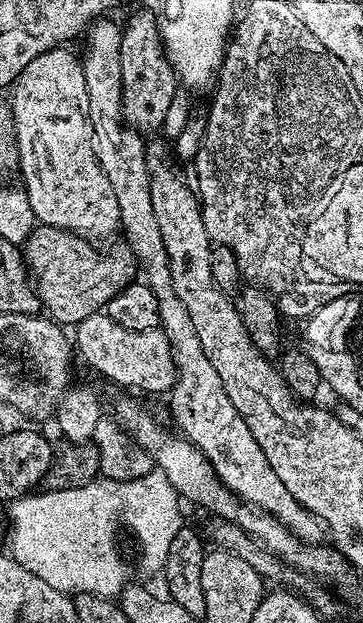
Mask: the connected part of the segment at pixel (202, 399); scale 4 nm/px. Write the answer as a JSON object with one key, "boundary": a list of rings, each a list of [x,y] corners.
{"boundary":[[[105,16],[94,21],[88,27],[89,47],[85,50],[85,58],[80,59],[83,68],[83,80],[87,84],[87,112],[93,129],[93,145],[97,152],[97,159],[107,176],[111,180],[111,188],[115,188],[115,200],[119,200],[119,216],[121,217],[120,229],[125,230],[124,241],[130,250],[136,265],[143,273],[143,280],[155,292],[155,300],[159,302],[160,329],[164,330],[167,340],[173,345],[173,358],[177,361],[177,378],[173,382],[172,390],[168,391],[169,410],[173,413],[173,422],[178,426],[184,439],[192,444],[200,454],[211,464],[211,468],[219,476],[221,483],[232,494],[237,495],[242,502],[264,512],[273,514],[295,536],[299,536],[305,542],[320,543],[323,538],[323,527],[319,519],[287,488],[283,488],[283,480],[275,476],[271,464],[267,464],[267,456],[263,456],[263,448],[255,444],[255,436],[251,436],[251,428],[239,412],[235,412],[235,404],[227,397],[227,391],[223,389],[223,380],[219,380],[219,372],[211,368],[211,360],[203,353],[203,344],[199,344],[199,336],[195,336],[195,324],[191,324],[191,316],[187,316],[187,308],[179,296],[175,296],[175,284],[171,284],[171,268],[167,264],[167,248],[163,248],[163,236],[159,236],[159,224],[155,221],[155,212],[151,209],[151,180],[147,176],[147,160],[145,159],[146,139],[132,130],[127,123],[121,109],[123,108],[123,68],[119,64],[119,52],[121,51],[122,27],[112,22],[112,17]]]}

